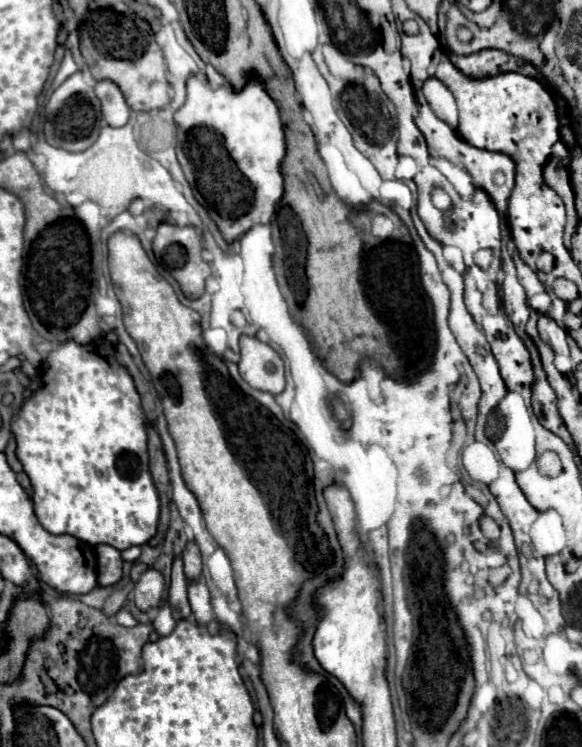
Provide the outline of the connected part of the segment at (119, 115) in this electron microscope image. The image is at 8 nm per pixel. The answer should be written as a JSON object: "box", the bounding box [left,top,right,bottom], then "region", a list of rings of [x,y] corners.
{"box":[96,80,132,126],"region":[[[104,80],[96,84],[96,96],[102,102],[102,118],[110,126],[126,126],[126,122],[132,116],[132,110],[126,104],[120,88],[114,82]]]}

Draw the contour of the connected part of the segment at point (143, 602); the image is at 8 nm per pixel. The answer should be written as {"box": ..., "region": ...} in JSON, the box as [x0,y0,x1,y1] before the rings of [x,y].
{"box":[134,568,164,612],"region":[[[148,568],[134,586],[134,604],[142,612],[158,608],[162,602],[162,592],[164,592],[164,576],[158,570]]]}

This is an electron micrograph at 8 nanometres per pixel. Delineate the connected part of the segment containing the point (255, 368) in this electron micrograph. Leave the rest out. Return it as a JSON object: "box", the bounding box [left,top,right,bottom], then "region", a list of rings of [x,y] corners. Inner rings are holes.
{"box":[240,336,284,394],"region":[[[240,336],[240,376],[256,390],[280,394],[284,390],[284,364],[278,352],[256,336]]]}

